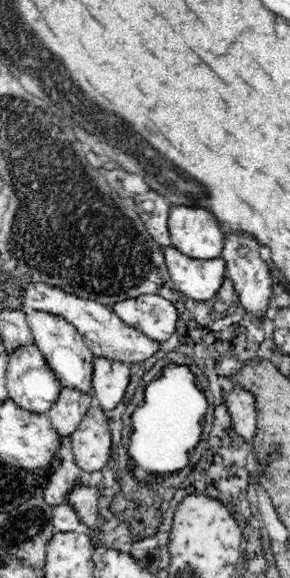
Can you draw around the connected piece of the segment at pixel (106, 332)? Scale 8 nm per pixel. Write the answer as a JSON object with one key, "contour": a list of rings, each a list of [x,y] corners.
{"contour":[[[44,283],[20,285],[20,297],[22,300],[21,309],[26,314],[40,310],[66,318],[82,334],[86,346],[90,348],[95,357],[104,357],[130,365],[148,359],[160,347],[160,343],[156,343],[141,331],[124,323],[109,306],[82,299],[52,285]]]}

